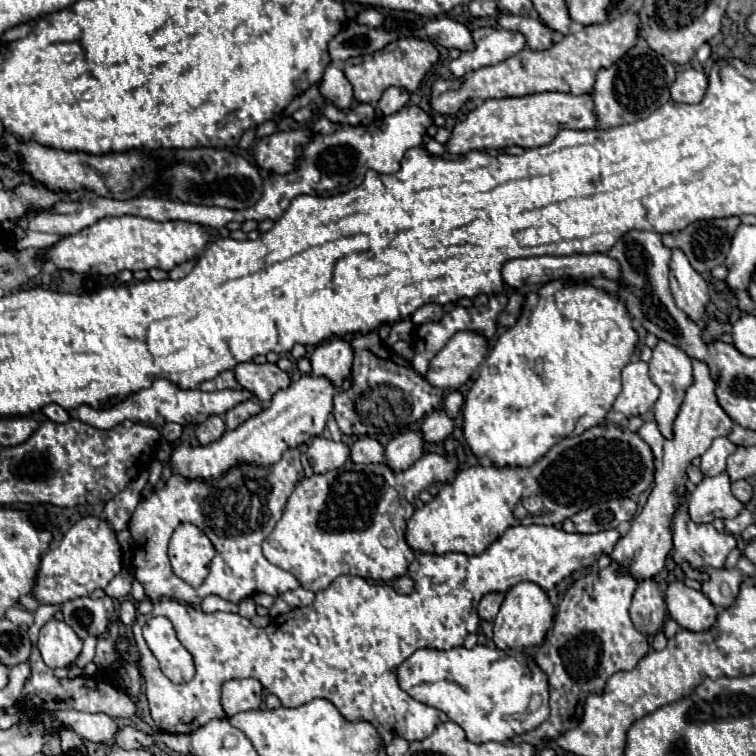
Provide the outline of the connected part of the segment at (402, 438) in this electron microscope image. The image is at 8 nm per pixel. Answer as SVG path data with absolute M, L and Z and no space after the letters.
M408 430L396 438L392 438L386 446L388 466L396 472L406 470L424 454L424 436L420 430Z

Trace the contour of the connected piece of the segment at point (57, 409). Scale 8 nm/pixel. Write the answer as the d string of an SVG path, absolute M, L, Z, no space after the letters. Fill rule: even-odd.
M48 404L48 406L44 406L44 416L48 418L48 420L52 420L52 422L68 422L70 420L70 416L68 416L68 412L62 408L62 406L58 406L58 404Z

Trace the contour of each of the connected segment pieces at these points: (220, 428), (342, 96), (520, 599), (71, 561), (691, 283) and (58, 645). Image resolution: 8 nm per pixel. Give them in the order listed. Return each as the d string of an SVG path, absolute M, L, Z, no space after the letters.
M208 416L202 424L196 426L196 438L200 444L212 444L216 440L222 438L222 434L226 432L226 426L224 426L224 420L220 416Z
M328 64L324 70L320 82L320 94L340 110L352 104L352 84L346 80L344 72L332 64Z
M520 582L506 592L500 612L494 620L494 644L500 650L522 650L542 644L548 628L554 620L554 606L550 604L546 592L534 582Z
M86 516L66 532L60 544L52 546L48 554L42 556L34 594L44 604L64 604L80 596L90 596L90 592L96 588L106 588L108 582L120 574L120 570L122 550L110 522L104 518Z
M672 250L670 288L676 306L688 316L688 320L702 322L710 304L710 290L704 278L690 266L682 250Z
M52 618L40 628L38 650L42 650L42 660L48 668L64 668L66 664L74 662L76 656L82 652L82 640L76 636L76 632L66 622L60 622L60 620Z

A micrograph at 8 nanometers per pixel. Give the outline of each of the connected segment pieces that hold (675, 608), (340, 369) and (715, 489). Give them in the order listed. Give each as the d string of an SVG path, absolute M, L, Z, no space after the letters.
M680 580L666 586L664 600L670 616L686 630L702 632L716 622L716 608L712 602L702 592L688 588Z
M334 338L320 346L310 356L312 376L328 378L336 388L342 388L342 382L350 376L352 368L352 348L346 340Z
M726 472L704 478L688 498L688 514L696 524L706 524L714 518L734 518L742 508L744 504L730 492L730 478Z

